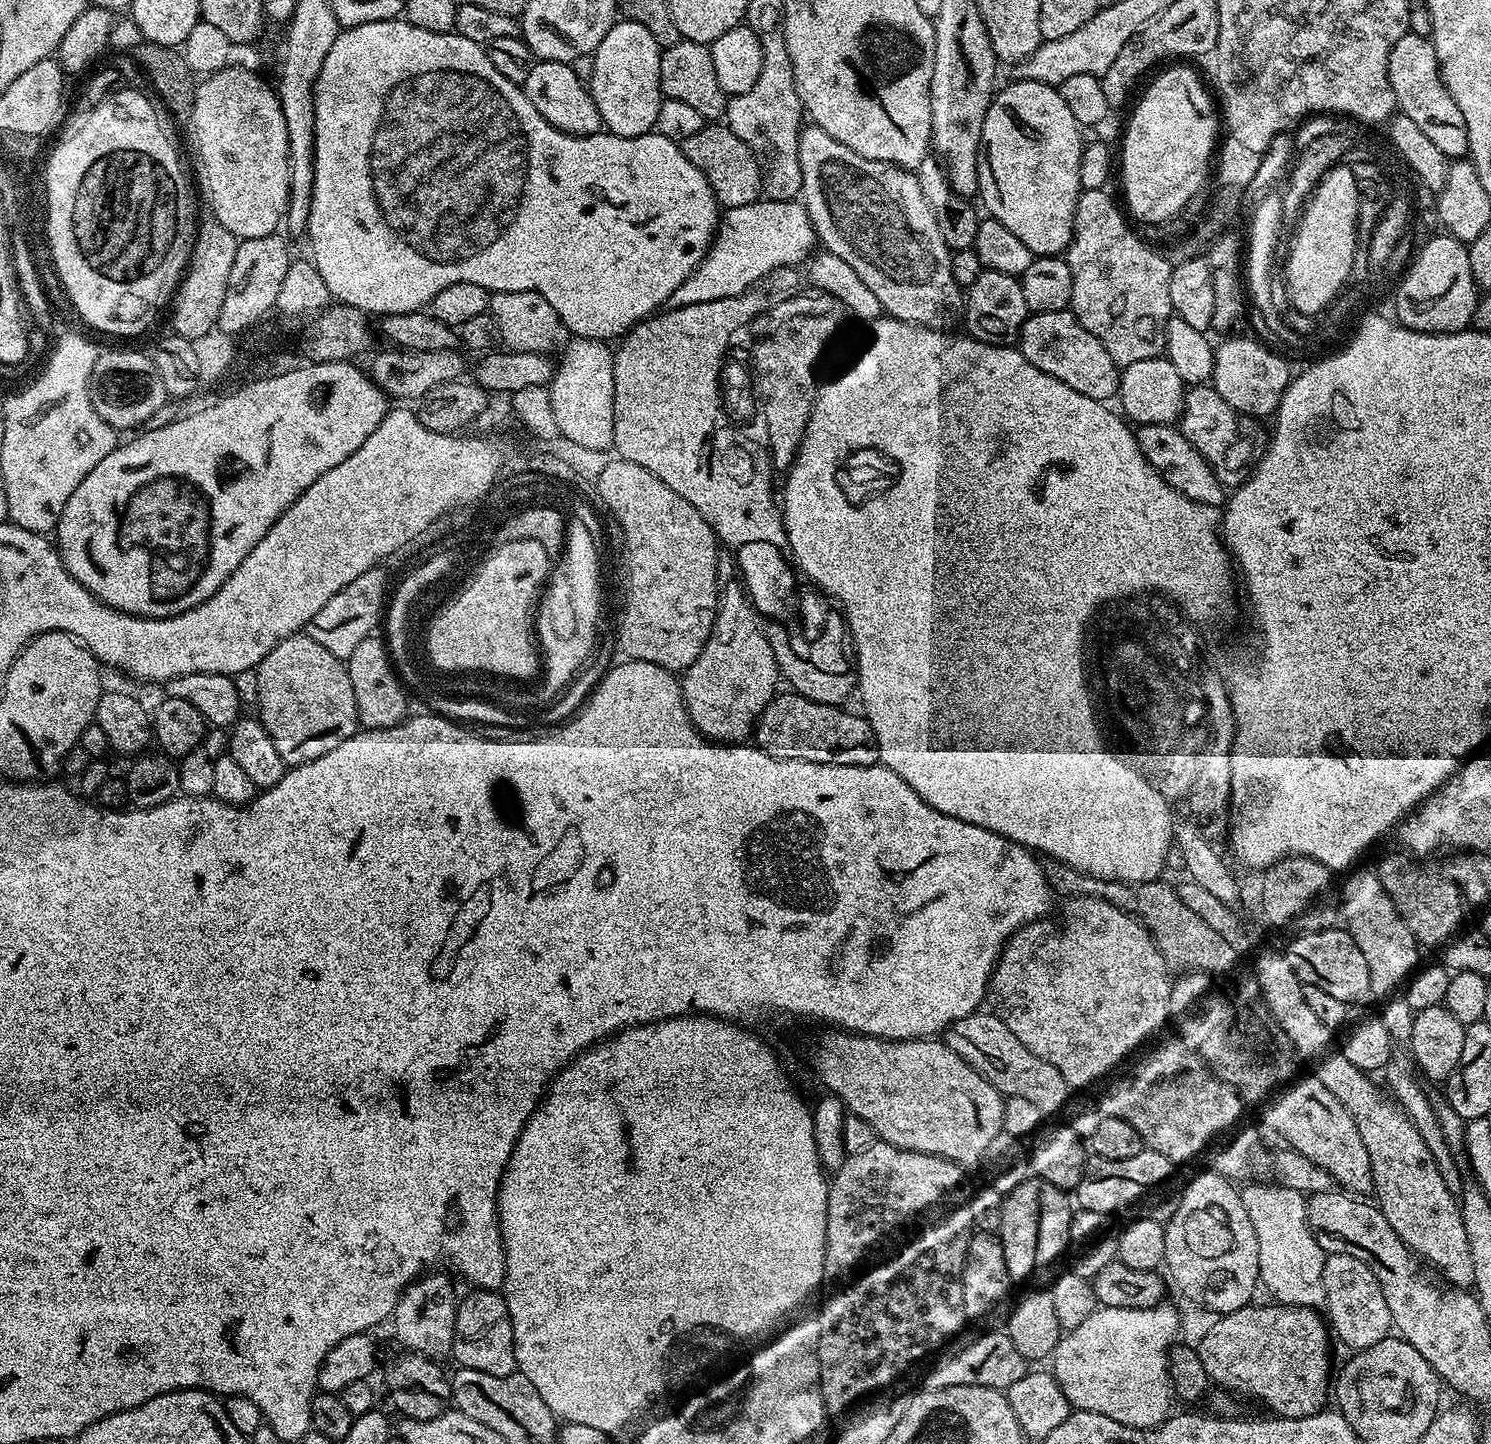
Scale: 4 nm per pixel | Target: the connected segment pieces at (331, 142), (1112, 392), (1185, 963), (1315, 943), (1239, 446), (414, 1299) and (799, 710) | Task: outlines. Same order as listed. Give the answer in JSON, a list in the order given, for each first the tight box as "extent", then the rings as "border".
[{"extent":[306,18,722,342],"border":[[[397,18],[394,20],[383,20],[382,22],[366,22],[365,24],[356,24],[352,28],[344,28],[334,38],[334,46],[330,46],[330,52],[322,62],[322,70],[318,74],[316,83],[316,93],[314,94],[314,118],[316,119],[316,161],[314,162],[314,194],[310,202],[310,218],[306,235],[312,239],[312,253],[310,259],[315,264],[318,274],[322,274],[322,282],[326,282],[326,290],[333,301],[349,304],[352,308],[365,314],[377,312],[377,317],[383,318],[390,314],[406,314],[407,312],[419,312],[427,309],[431,305],[434,294],[438,290],[446,290],[454,282],[474,282],[474,286],[482,286],[489,294],[494,292],[537,292],[554,306],[554,314],[558,314],[561,325],[565,329],[572,331],[573,337],[581,336],[587,340],[602,340],[605,342],[615,341],[623,337],[640,323],[641,320],[648,319],[657,310],[663,309],[668,303],[668,299],[690,278],[694,269],[702,263],[704,255],[708,252],[708,247],[712,245],[712,237],[718,231],[718,225],[722,215],[721,205],[716,203],[716,198],[712,194],[710,182],[686,158],[686,154],[680,148],[679,143],[665,136],[659,136],[654,130],[647,132],[645,136],[635,136],[634,138],[622,138],[615,136],[613,132],[601,130],[590,134],[589,136],[571,136],[546,122],[538,110],[534,110],[534,102],[526,98],[521,85],[510,82],[510,78],[498,74],[494,70],[494,65],[490,62],[487,51],[481,45],[470,42],[470,38],[462,38],[455,30],[450,32],[435,32],[434,30],[422,30],[422,26],[414,26],[407,18]]]},{"extent":[1018,310,1121,402],"border":[[[1070,310],[1031,313],[1020,331],[1018,347],[1038,370],[1058,378],[1058,382],[1066,382],[1066,386],[1078,390],[1078,394],[1086,394],[1086,398],[1108,402],[1119,393],[1121,369],[1106,354],[1106,346]]]},{"extent":[1041,857,1239,975],"border":[[[1048,857],[1041,859],[1041,868],[1043,876],[1057,897],[1102,897],[1123,912],[1136,916],[1151,933],[1156,947],[1163,954],[1165,971],[1169,975],[1183,975],[1189,971],[1205,971],[1209,974],[1214,974],[1214,971],[1228,972],[1239,959],[1238,952],[1233,950],[1216,930],[1180,902],[1173,883],[1164,882],[1162,878],[1148,880],[1142,884],[1124,884],[1120,880],[1096,879],[1058,862],[1057,859]]]},{"extent":[1286,926,1370,1005],"border":[[[1340,926],[1323,928],[1317,932],[1302,932],[1291,937],[1292,940],[1286,947],[1286,955],[1290,962],[1294,974],[1298,974],[1300,983],[1310,986],[1319,986],[1322,990],[1327,990],[1333,998],[1342,998],[1342,1002],[1348,1005],[1355,1005],[1355,1000],[1360,1000],[1370,992],[1370,966],[1366,966],[1366,958],[1362,955],[1362,950],[1358,950],[1358,942]]]},{"extent":[1178,384,1266,486],"border":[[[1194,384],[1185,391],[1184,410],[1178,427],[1181,434],[1206,458],[1216,476],[1226,486],[1239,486],[1248,478],[1257,460],[1264,455],[1266,432],[1260,429],[1261,421],[1234,410],[1222,394],[1208,384]]]},{"extent":[390,1270,458,1362],"border":[[[432,1270],[421,1275],[401,1292],[390,1317],[390,1325],[396,1331],[397,1342],[404,1347],[401,1349],[424,1356],[427,1360],[444,1362],[451,1357],[454,1346],[458,1295],[452,1285],[453,1277],[447,1271],[440,1271],[444,1270]]]},{"extent":[754,690,880,766],"border":[[[791,690],[781,691],[762,710],[754,729],[754,744],[775,760],[805,760],[823,764],[870,766],[880,759],[874,730],[863,715],[843,712],[834,704],[819,704]]]}]

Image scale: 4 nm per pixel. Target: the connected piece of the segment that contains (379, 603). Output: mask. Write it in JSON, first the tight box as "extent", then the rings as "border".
{"extent":[306,566,390,661],"border":[[[377,566],[366,570],[366,574],[358,574],[350,586],[342,586],[318,614],[309,622],[306,634],[314,638],[330,654],[334,654],[339,660],[347,661],[350,654],[354,654],[354,649],[358,647],[358,642],[362,642],[367,636],[373,635],[381,627],[386,605],[386,597],[390,592],[388,586],[388,576],[383,572],[383,567]]]}

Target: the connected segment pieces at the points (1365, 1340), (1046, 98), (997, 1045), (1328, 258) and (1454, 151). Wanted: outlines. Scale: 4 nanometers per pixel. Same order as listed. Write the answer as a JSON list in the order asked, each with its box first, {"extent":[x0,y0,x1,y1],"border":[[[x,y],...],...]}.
[{"extent":[1322,1254,1393,1350],"border":[[[1334,1254],[1324,1261],[1322,1282],[1326,1286],[1326,1320],[1331,1331],[1351,1350],[1369,1348],[1382,1342],[1393,1331],[1390,1318],[1390,1306],[1386,1306],[1386,1298],[1382,1294],[1382,1285],[1378,1278],[1366,1266],[1366,1262],[1358,1262],[1358,1258],[1350,1258],[1350,1254]]]},{"extent":[978,78,1084,257],"border":[[[1019,78],[1013,79],[1013,84],[1008,84],[1004,89],[992,97],[992,104],[986,110],[986,122],[982,126],[982,138],[980,139],[980,157],[978,158],[978,178],[980,179],[979,199],[984,199],[984,204],[988,207],[987,215],[993,220],[1002,222],[1010,234],[1014,234],[1026,245],[1026,250],[1030,250],[1033,257],[1037,256],[1059,256],[1067,253],[1068,243],[1072,240],[1074,231],[1074,214],[1078,206],[1078,198],[1081,194],[1080,187],[1080,159],[1084,153],[1084,144],[1080,141],[1080,123],[1070,114],[1066,107],[1066,102],[1062,102],[1062,94],[1059,87],[1043,84],[1042,82],[1030,82]]]},{"extent":[942,1010,1070,1118],"border":[[[977,1010],[972,1012],[966,1018],[958,1018],[958,1022],[949,1024],[942,1033],[942,1039],[958,1058],[962,1058],[986,1082],[991,1084],[1000,1091],[1001,1096],[1013,1096],[1014,1098],[1026,1098],[1029,1102],[1036,1103],[1043,1110],[1045,1117],[1052,1118],[1056,1111],[1063,1109],[1070,1100],[1070,1089],[1066,1078],[1058,1074],[1050,1062],[1042,1062],[1038,1054],[1030,1054],[1014,1034],[1002,1022],[988,1010]]]},{"extent":[1284,163,1358,315],"border":[[[1337,163],[1335,167],[1329,168],[1320,181],[1316,183],[1316,187],[1312,189],[1312,195],[1308,197],[1308,203],[1304,205],[1304,211],[1301,212],[1299,220],[1294,225],[1296,237],[1292,240],[1292,249],[1288,252],[1288,269],[1285,270],[1284,276],[1288,279],[1288,300],[1289,305],[1293,309],[1304,315],[1314,315],[1323,313],[1336,298],[1338,289],[1340,288],[1340,280],[1344,280],[1352,274],[1354,266],[1354,254],[1356,253],[1356,223],[1358,222],[1358,182],[1354,182],[1354,174],[1351,167],[1347,163]]]},{"extent":[1388,32,1469,158],"border":[[[1408,32],[1390,50],[1388,59],[1388,77],[1390,86],[1396,95],[1397,109],[1406,118],[1414,118],[1434,146],[1442,150],[1449,158],[1464,158],[1469,155],[1468,131],[1462,118],[1462,110],[1458,110],[1458,102],[1450,98],[1444,85],[1444,77],[1436,62],[1436,51],[1431,39]]]}]

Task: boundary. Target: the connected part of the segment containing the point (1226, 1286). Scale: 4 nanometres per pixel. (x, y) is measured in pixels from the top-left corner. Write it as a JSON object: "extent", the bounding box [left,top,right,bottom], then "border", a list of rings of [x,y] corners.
{"extent":[1163,1170,1260,1316],"border":[[[1207,1170],[1207,1171],[1208,1172],[1198,1173],[1197,1176],[1194,1177],[1193,1180],[1190,1181],[1189,1184],[1185,1186],[1185,1188],[1183,1185],[1182,1191],[1179,1193],[1178,1199],[1176,1201],[1176,1209],[1174,1210],[1174,1214],[1164,1224],[1164,1229],[1166,1230],[1166,1254],[1164,1255],[1163,1267],[1165,1269],[1168,1268],[1169,1273],[1167,1272],[1167,1275],[1170,1277],[1170,1280],[1171,1280],[1170,1275],[1172,1275],[1172,1280],[1174,1283],[1176,1283],[1177,1290],[1180,1291],[1181,1294],[1184,1295],[1185,1298],[1188,1299],[1190,1303],[1197,1304],[1198,1307],[1205,1308],[1205,1310],[1208,1312],[1216,1312],[1212,1314],[1219,1314],[1220,1316],[1225,1316],[1226,1314],[1230,1314],[1234,1310],[1242,1310],[1243,1308],[1249,1307],[1249,1305],[1253,1303],[1252,1295],[1255,1294],[1256,1288],[1258,1292],[1258,1285],[1260,1284],[1260,1267],[1258,1266],[1258,1238],[1254,1238],[1254,1226],[1250,1226],[1250,1214],[1246,1214],[1246,1206],[1242,1206],[1242,1198],[1240,1197],[1240,1188],[1237,1187],[1237,1185],[1233,1183],[1233,1181],[1225,1178],[1225,1176],[1221,1174],[1221,1172],[1215,1170]]]}

